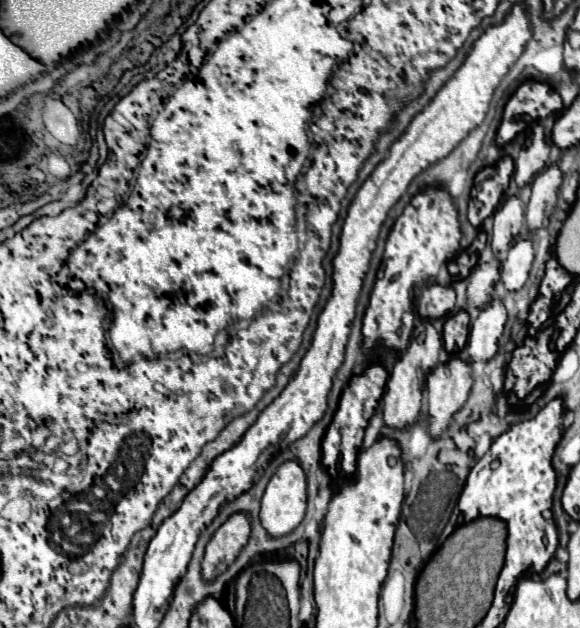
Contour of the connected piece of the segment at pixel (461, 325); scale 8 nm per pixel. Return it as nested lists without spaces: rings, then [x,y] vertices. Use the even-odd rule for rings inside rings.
[[[458,310],[446,318],[442,338],[444,338],[444,348],[448,350],[448,354],[456,354],[466,346],[468,324],[470,324],[470,320],[468,320],[466,310]]]

